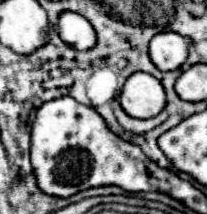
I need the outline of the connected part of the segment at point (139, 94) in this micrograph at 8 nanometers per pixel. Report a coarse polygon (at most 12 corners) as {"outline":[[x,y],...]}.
{"outline":[[132,73],[120,105],[136,119],[156,117],[164,87],[150,73]]}

